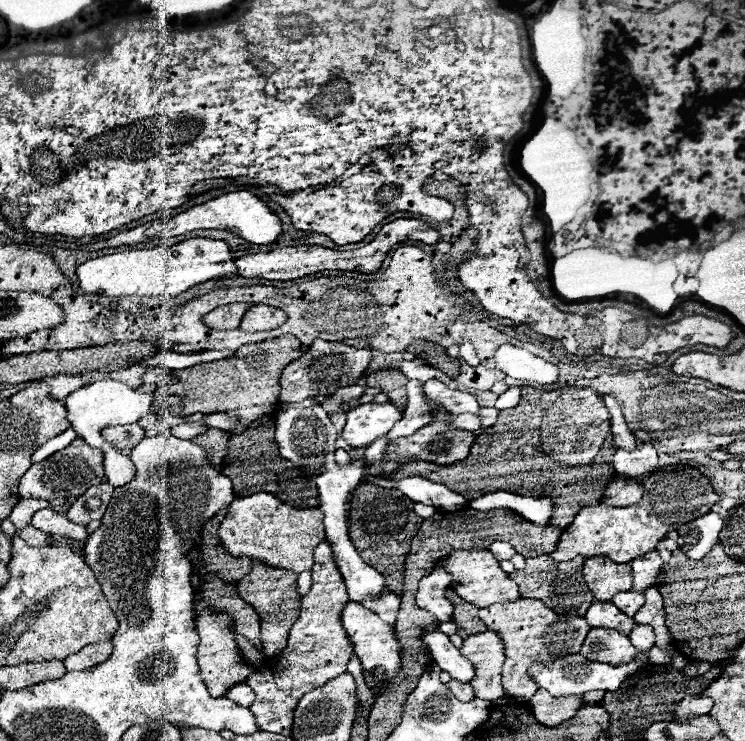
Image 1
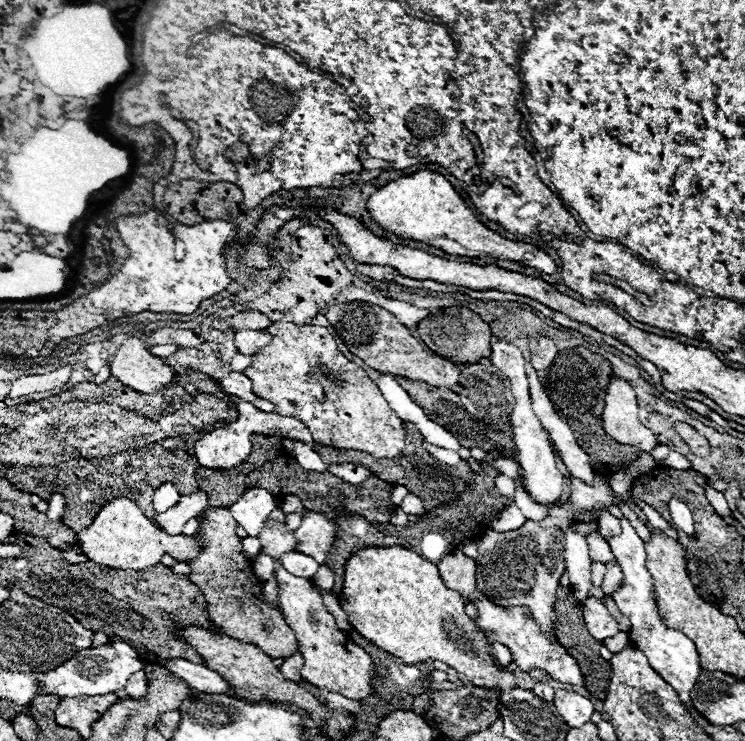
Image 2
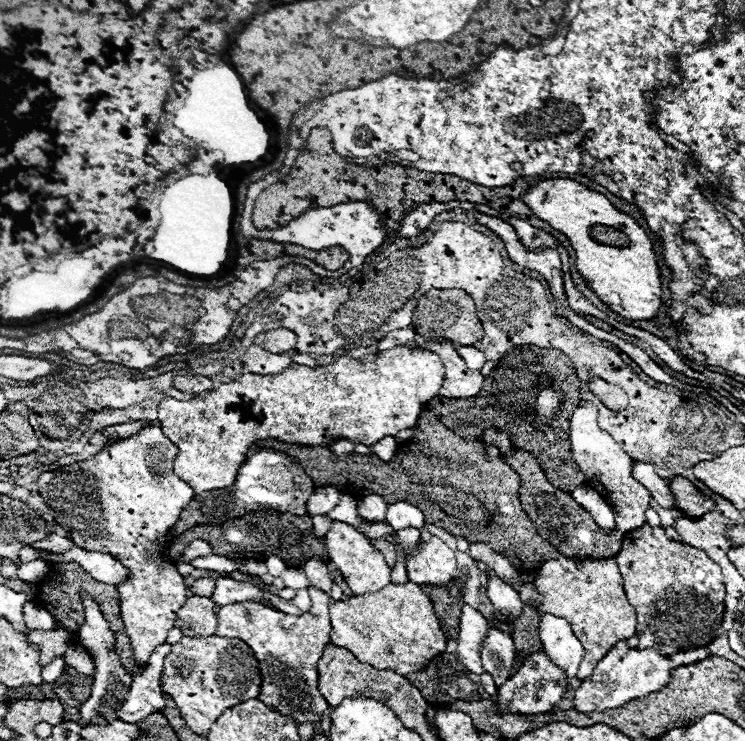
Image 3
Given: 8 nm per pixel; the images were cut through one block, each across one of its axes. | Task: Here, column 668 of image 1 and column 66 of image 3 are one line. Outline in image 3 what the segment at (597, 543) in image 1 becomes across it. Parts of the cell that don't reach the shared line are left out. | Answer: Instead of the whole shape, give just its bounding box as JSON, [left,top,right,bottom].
[36,424,194,664]

